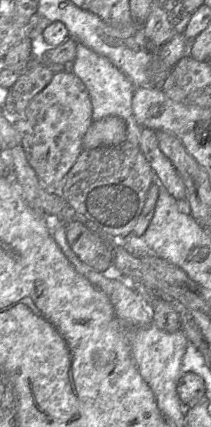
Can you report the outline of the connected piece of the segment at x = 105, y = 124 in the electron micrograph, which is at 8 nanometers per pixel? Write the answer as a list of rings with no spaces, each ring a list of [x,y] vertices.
[[[108,116],[93,121],[86,131],[83,140],[83,150],[101,146],[118,145],[126,141],[126,123],[117,116]]]

